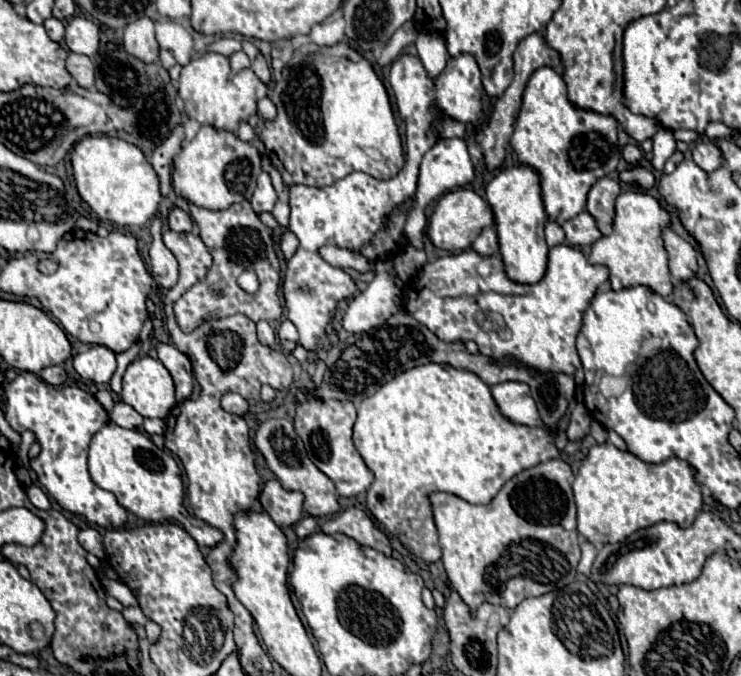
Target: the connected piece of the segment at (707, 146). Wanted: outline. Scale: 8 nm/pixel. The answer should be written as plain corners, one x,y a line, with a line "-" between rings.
698,142
692,150
692,158
706,172
714,172
718,166
722,166
722,150
718,150
714,142

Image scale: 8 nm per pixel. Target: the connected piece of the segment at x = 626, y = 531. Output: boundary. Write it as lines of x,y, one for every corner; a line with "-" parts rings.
612,442
596,444
590,448
588,456
584,458
576,480
572,484
576,506
578,506
578,530
584,534
592,544
614,544
630,536
640,528
648,528
656,522
676,522
678,526
686,528
694,522
698,512
702,510
702,492
700,484
696,482
694,468
680,458
670,458
666,464
648,464
636,458
632,452
618,450

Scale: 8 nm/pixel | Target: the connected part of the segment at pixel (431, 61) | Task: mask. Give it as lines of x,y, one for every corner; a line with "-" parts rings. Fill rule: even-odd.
420,32
416,38
416,48
418,56
428,70
430,76
438,76
448,60
448,50
446,50
446,40
442,34
430,34
430,32

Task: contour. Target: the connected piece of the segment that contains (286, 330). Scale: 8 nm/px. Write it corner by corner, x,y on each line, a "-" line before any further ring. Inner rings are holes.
282,320
282,326
278,330
278,336
282,340
294,340
294,342
298,342
298,330
296,330
296,326
290,320

